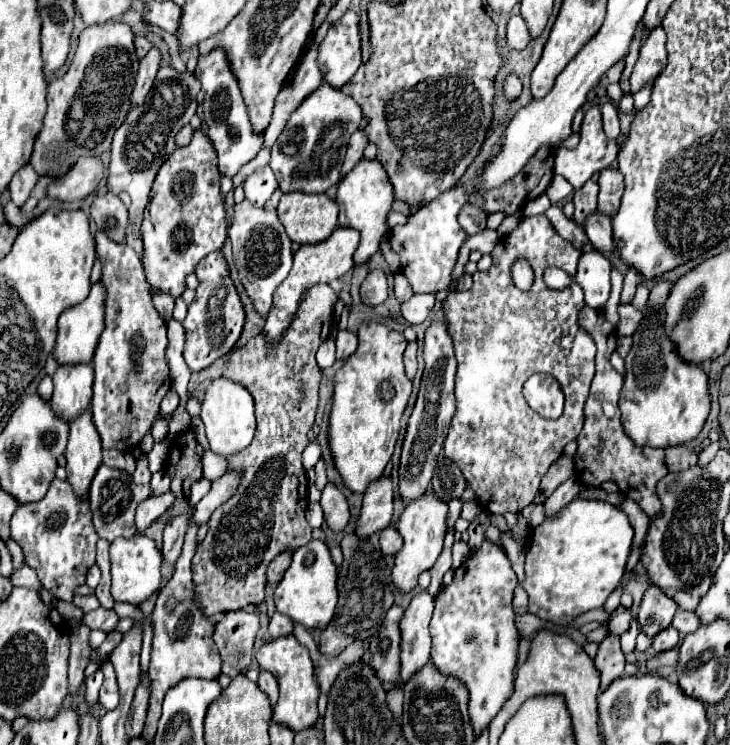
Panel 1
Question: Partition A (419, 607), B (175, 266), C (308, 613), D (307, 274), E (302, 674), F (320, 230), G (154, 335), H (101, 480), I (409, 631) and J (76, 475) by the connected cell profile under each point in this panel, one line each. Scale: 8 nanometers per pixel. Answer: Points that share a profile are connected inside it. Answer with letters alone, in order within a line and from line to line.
A I
B
C
D
E
F
G
H
J

